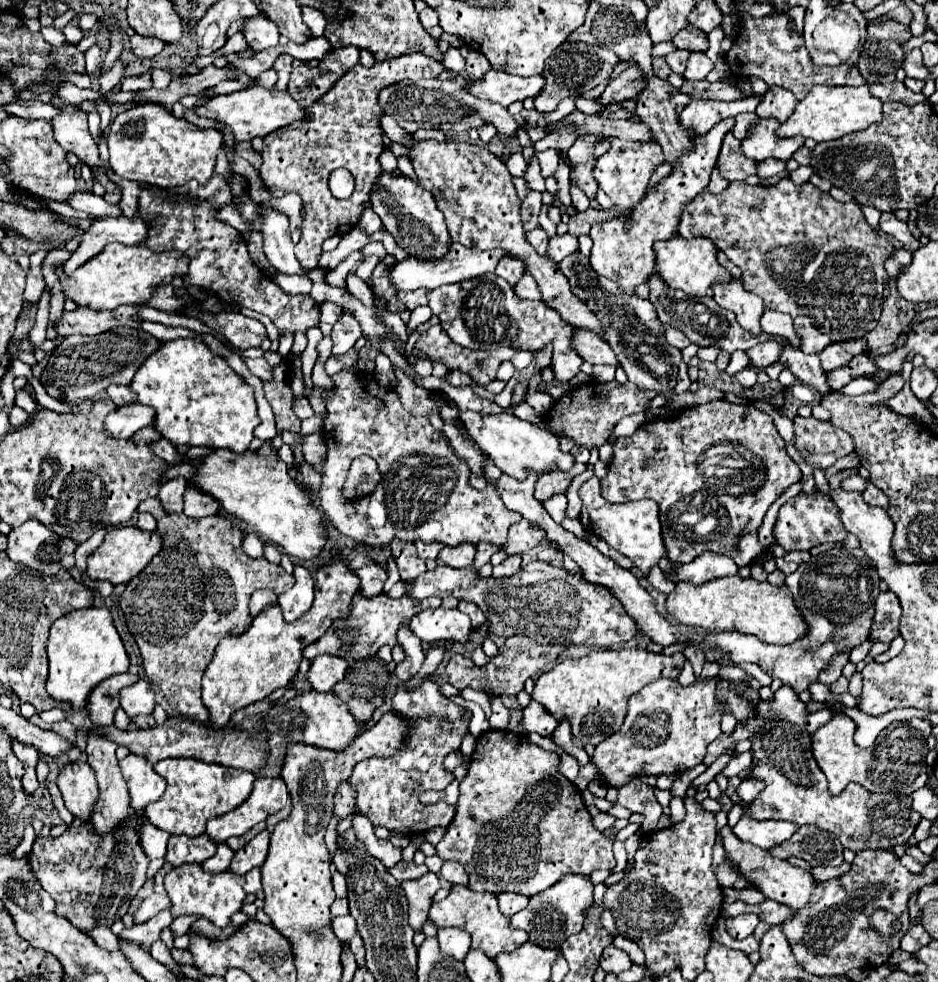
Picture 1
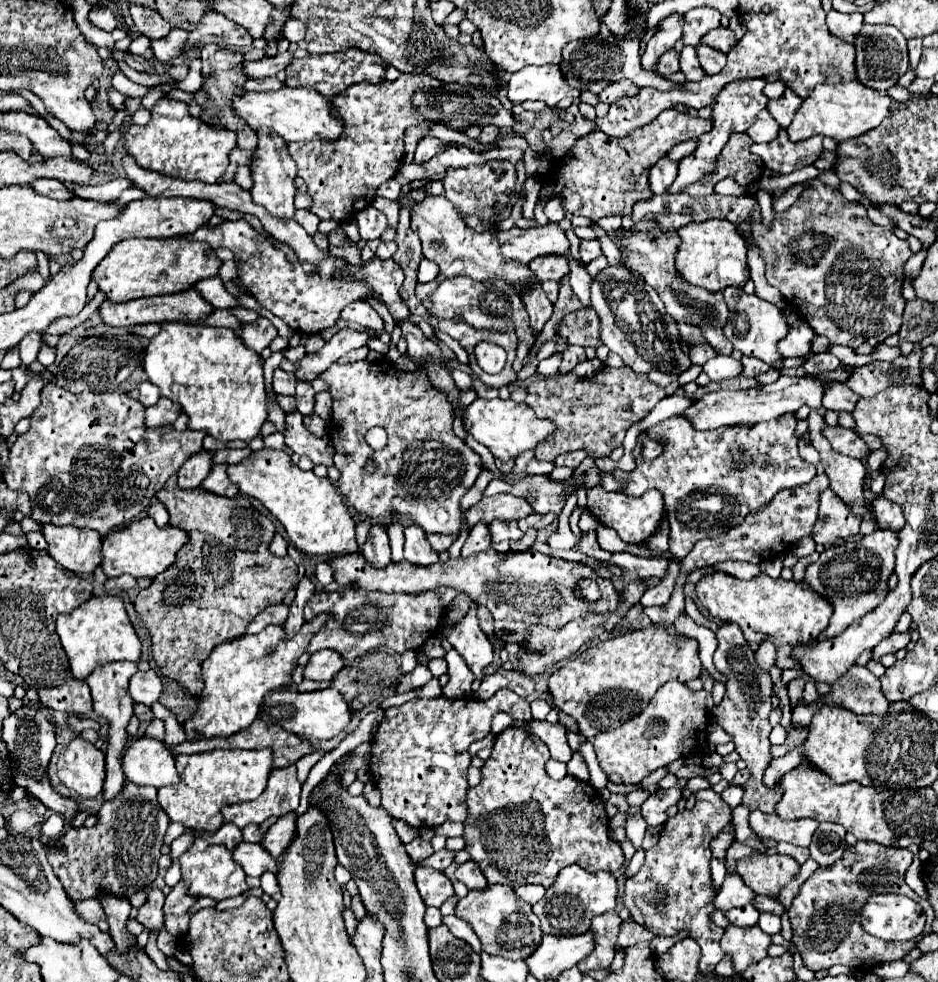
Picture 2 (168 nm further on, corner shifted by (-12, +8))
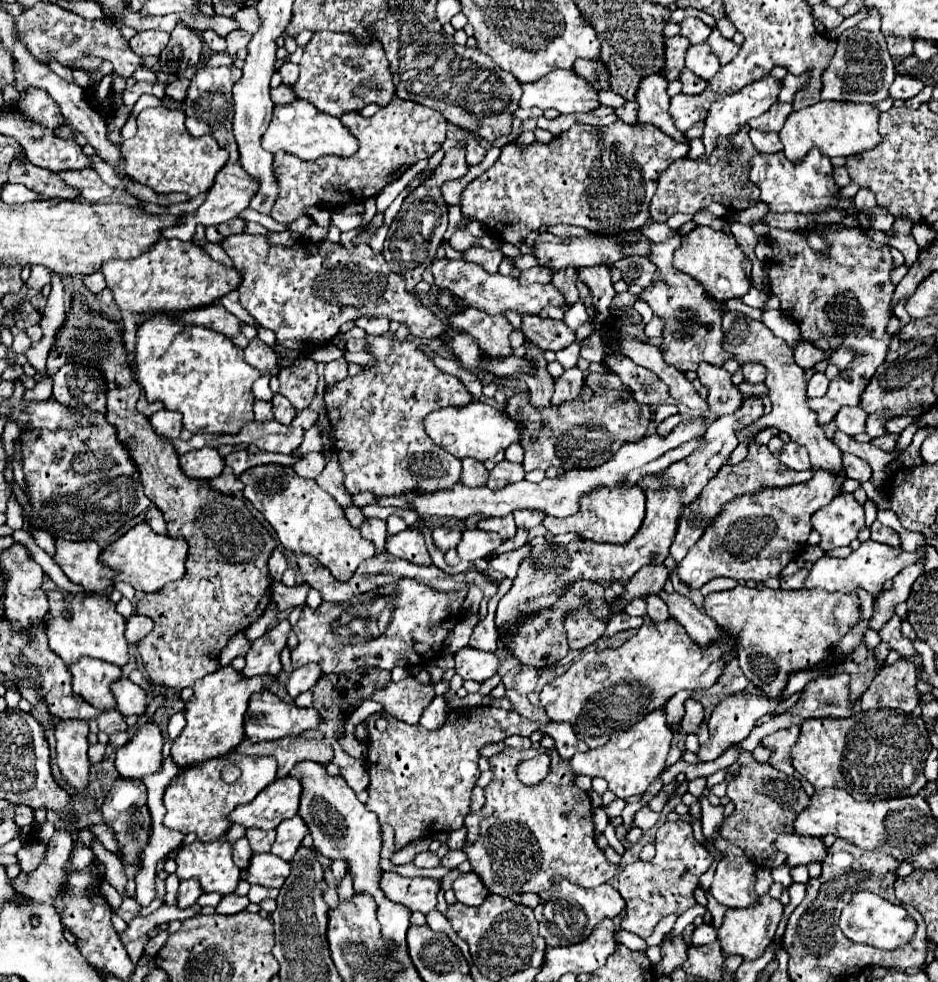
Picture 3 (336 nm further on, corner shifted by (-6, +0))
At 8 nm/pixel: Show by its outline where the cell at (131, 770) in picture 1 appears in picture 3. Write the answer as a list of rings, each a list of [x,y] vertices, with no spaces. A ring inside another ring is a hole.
[[[147,723],[141,727],[135,737],[117,749],[115,767],[123,779],[143,781],[143,777],[151,773],[159,773],[163,769],[163,737],[155,723]]]

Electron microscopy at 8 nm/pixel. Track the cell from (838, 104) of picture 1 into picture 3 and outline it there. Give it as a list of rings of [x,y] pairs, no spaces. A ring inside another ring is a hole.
[[[819,101],[801,111],[793,111],[787,117],[785,127],[779,131],[779,137],[785,147],[783,153],[789,157],[789,161],[799,161],[811,147],[819,147],[821,153],[827,157],[837,157],[837,155],[849,157],[861,153],[861,149],[871,149],[881,141],[881,135],[877,133],[877,121],[879,121],[879,109],[875,105]]]

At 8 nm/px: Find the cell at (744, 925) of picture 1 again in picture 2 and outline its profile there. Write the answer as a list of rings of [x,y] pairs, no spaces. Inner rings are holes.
[[[745,905],[745,907],[737,907],[737,909],[727,911],[725,917],[729,923],[733,923],[737,927],[753,927],[753,925],[757,925],[759,911],[753,905]]]

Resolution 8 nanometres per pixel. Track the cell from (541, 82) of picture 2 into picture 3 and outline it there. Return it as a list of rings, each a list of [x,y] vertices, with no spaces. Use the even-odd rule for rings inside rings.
[[[553,71],[543,75],[535,83],[523,83],[521,85],[523,95],[519,101],[519,107],[539,107],[545,109],[557,109],[559,113],[587,113],[595,107],[599,107],[597,91],[585,83],[581,77],[577,77],[573,71]]]

